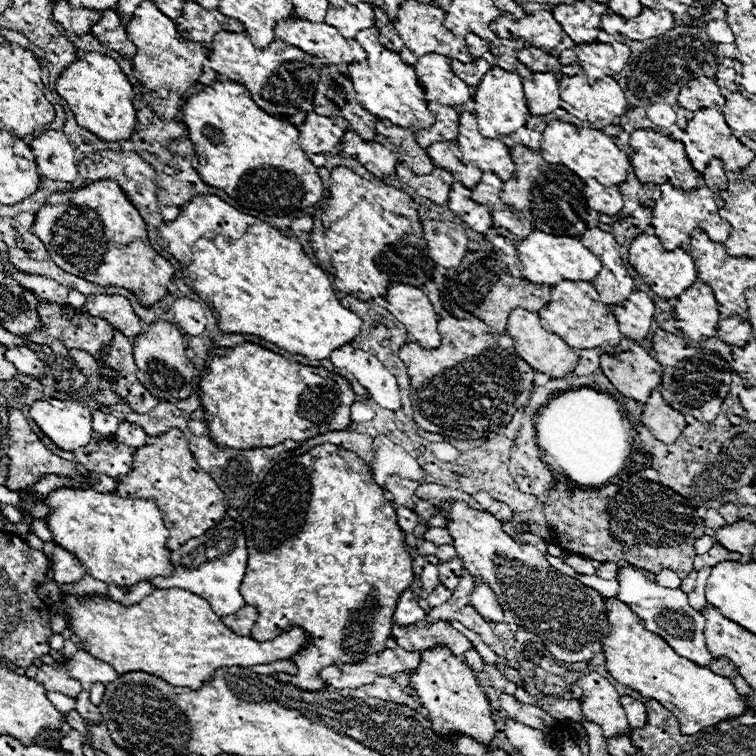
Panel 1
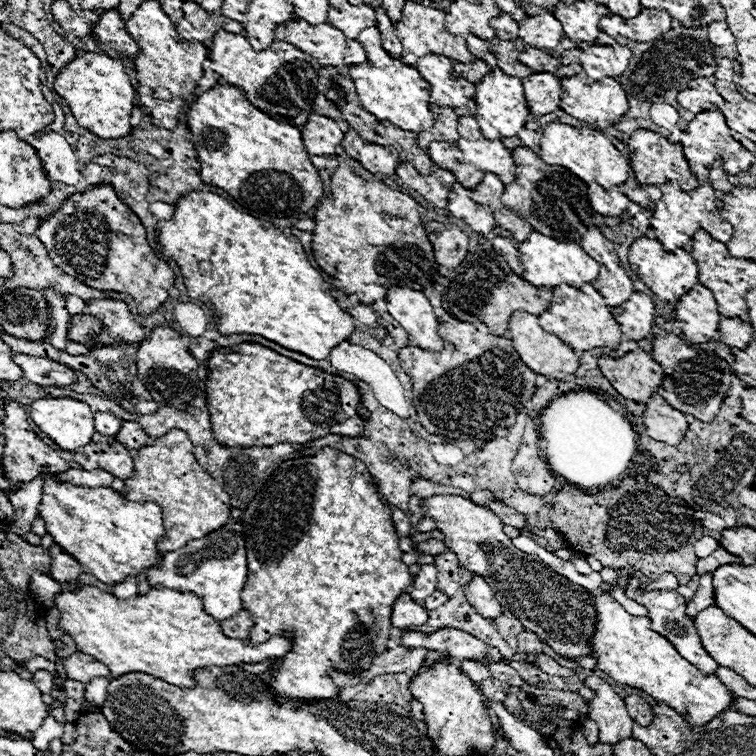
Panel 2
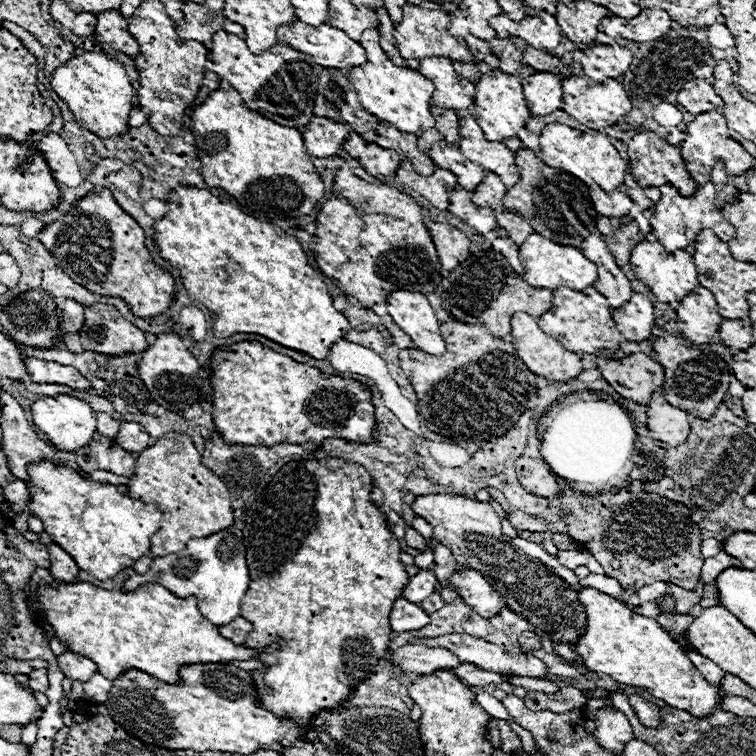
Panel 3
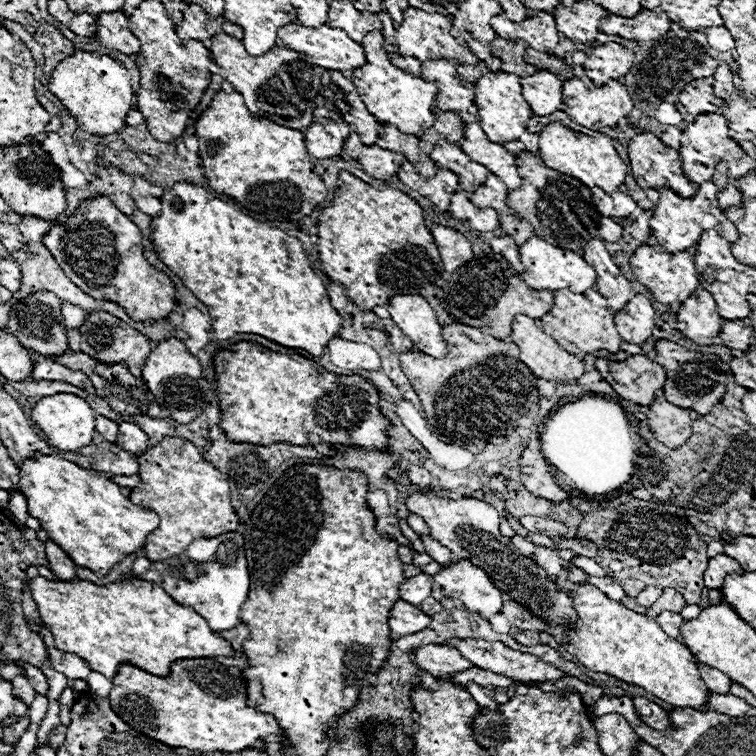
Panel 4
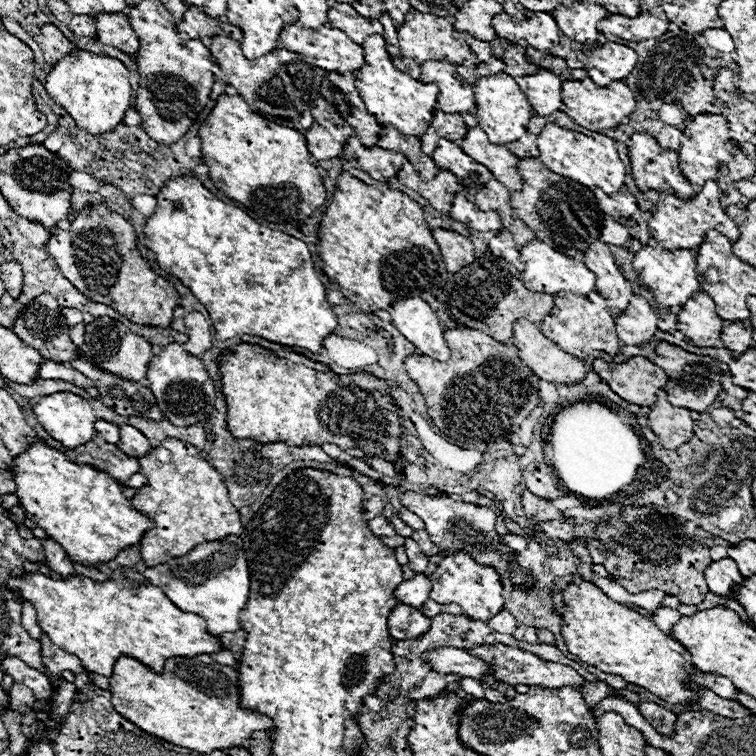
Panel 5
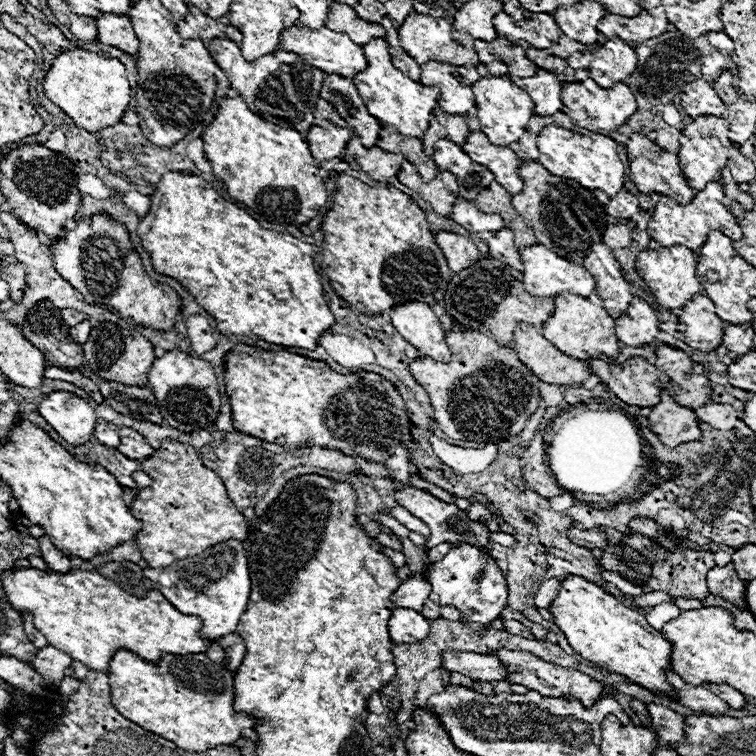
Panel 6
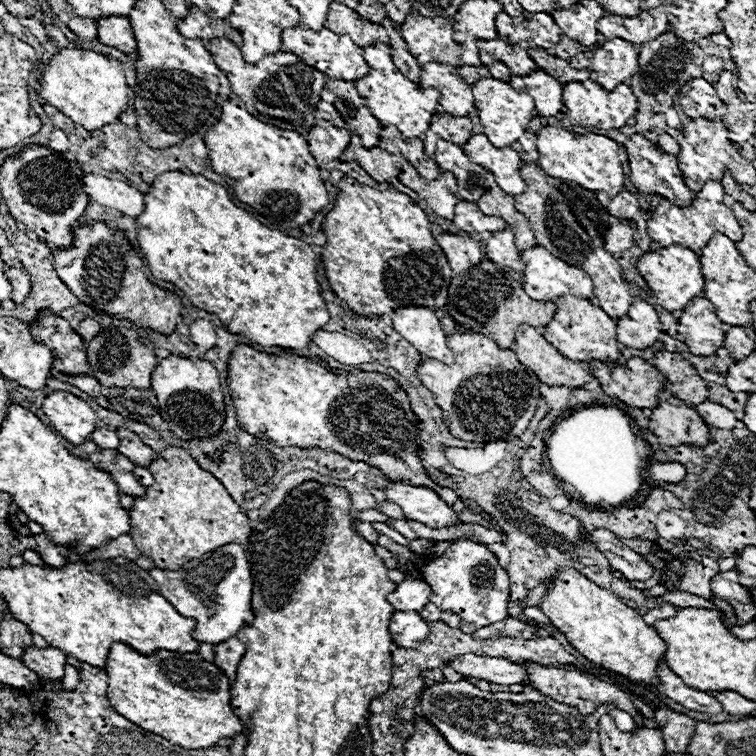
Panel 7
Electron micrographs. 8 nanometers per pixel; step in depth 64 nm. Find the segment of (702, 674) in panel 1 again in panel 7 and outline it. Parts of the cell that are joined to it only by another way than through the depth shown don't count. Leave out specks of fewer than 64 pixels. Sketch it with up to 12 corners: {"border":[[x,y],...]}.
{"border":[[576,568],[538,606],[590,662],[658,684],[666,642]]}

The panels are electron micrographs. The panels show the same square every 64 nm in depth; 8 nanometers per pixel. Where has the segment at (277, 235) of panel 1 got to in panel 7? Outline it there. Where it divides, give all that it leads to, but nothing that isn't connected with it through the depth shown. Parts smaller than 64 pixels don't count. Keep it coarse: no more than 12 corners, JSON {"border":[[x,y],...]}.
{"border":[[172,170],[136,232],[152,276],[232,334],[308,346],[312,246]]}

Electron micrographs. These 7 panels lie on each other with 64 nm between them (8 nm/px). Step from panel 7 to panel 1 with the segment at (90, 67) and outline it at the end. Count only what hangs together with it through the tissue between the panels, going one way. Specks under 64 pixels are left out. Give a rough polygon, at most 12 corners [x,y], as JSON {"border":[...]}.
{"border":[[86,52],[56,92],[100,140],[132,136],[128,76],[110,56]]}

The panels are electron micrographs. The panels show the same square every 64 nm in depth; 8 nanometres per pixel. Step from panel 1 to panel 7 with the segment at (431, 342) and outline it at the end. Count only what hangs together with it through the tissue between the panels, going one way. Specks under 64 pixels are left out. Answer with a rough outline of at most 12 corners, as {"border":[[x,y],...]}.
{"border":[[398,308],[394,330],[424,358],[454,364],[430,308]]}

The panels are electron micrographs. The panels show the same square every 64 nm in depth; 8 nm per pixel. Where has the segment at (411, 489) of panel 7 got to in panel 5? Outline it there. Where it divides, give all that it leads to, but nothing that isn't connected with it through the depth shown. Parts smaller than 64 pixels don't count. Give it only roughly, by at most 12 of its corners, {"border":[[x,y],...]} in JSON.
{"border":[[406,490],[436,546],[466,550],[502,582],[530,586],[494,532],[496,512]]}

